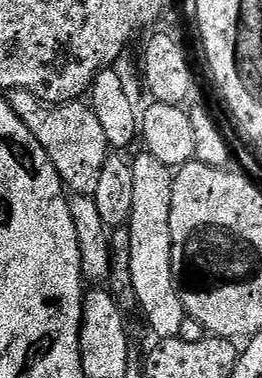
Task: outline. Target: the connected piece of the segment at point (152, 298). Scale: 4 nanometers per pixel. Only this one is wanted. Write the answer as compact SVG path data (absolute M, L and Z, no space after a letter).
M145 153L139 154L140 157L137 160L136 158L133 160L132 163L132 182L133 182L133 196L132 196L132 213L130 214L130 222L129 222L129 227L131 229L131 271L132 271L132 285L135 286L136 289L136 297L139 298L139 303L138 303L138 310L140 312L141 317L143 316L146 318L146 323L148 326L151 327L152 330L155 331L156 334L158 334L157 338L159 340L164 340L164 339L177 339L178 334L180 333L180 325L184 325L184 321L188 317L186 314L186 310L184 309L184 305L180 301L180 293L178 292L178 286L174 284L174 274L172 273L172 229L170 228L170 218L172 217L172 185L174 184L174 171L171 170L171 168L168 168L164 166L160 161L156 161L156 157L152 157L151 155L147 155Z

